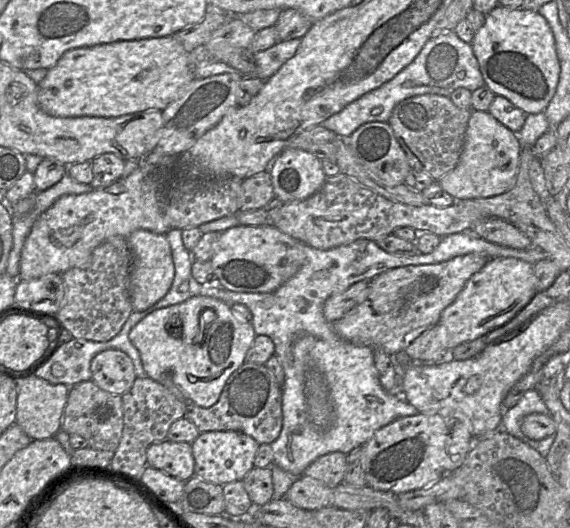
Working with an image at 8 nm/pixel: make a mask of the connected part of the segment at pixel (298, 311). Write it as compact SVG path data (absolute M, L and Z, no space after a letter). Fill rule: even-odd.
M174 228L165 234L171 248L174 278L169 291L162 299L144 311L133 310L119 333L109 341L95 342L84 338L73 338L61 344L51 359L42 366L35 375L54 385L65 384L72 387L79 382L91 380L90 363L95 355L107 349L117 349L123 351L130 357L134 365L136 377L144 378L146 377L146 373L141 362L140 354L129 340L129 332L146 315L154 310L182 303L194 296L213 297L228 305L236 303L243 304L252 314L251 324L254 333L256 335L266 335L273 341L275 348L274 354L277 356L284 371L285 377L281 387L282 428L278 438L270 444L273 451L272 464L296 477L302 476L304 470L317 458L337 451L347 455L356 447L364 445L373 434L383 426L398 418L413 416L419 413L414 406L383 389L374 363L373 348L342 338L335 331L333 324L325 319L323 306L327 298L345 291L357 282L370 281L390 269L440 263L469 253L486 255L491 259L513 257L532 265L541 259L549 258L549 255L537 246L530 246L526 249L508 248L488 242L473 234L471 231L463 231L441 237L438 246L431 253L418 253L412 256L393 255L381 249L374 241L358 239L350 244L327 250L319 250L306 245L304 247L305 261L303 265L295 275L275 291L271 293L245 293L230 291L221 285L199 284L191 274L191 266L194 260L191 253L183 245L181 233L182 230ZM54 364L60 364L64 367L65 374L62 377L55 377L52 374L51 370Z

